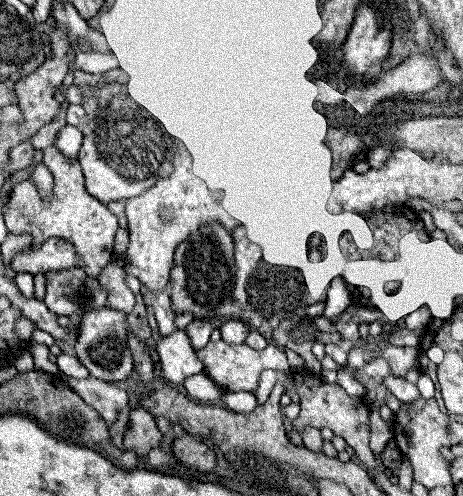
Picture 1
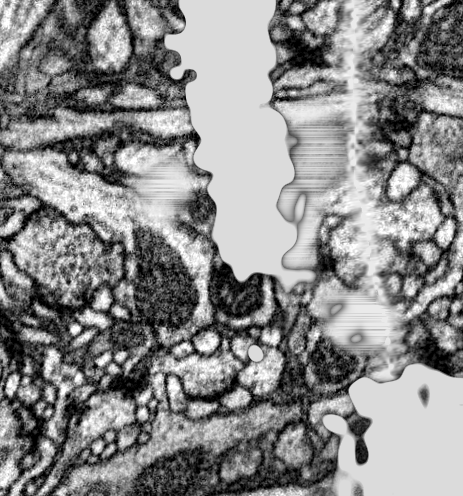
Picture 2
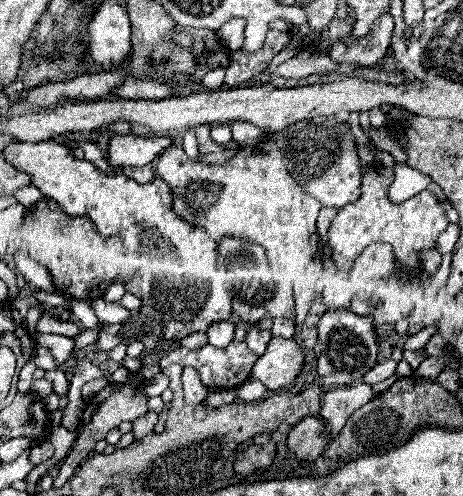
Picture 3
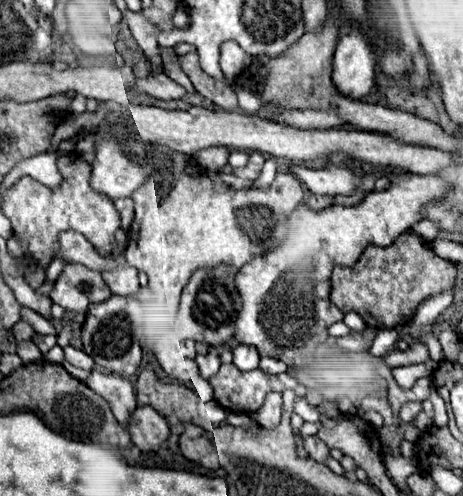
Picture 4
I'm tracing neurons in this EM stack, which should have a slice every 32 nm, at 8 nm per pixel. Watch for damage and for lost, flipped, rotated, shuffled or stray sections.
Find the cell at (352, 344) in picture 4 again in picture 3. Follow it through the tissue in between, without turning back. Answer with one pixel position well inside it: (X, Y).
(109, 314)

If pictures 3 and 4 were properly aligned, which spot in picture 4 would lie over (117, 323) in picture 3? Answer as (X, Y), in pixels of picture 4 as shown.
(349, 351)

